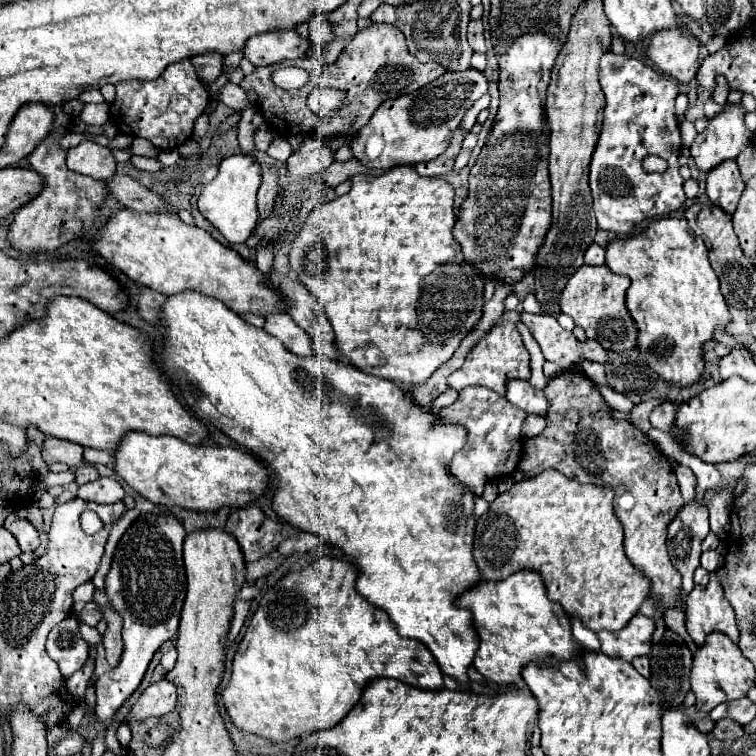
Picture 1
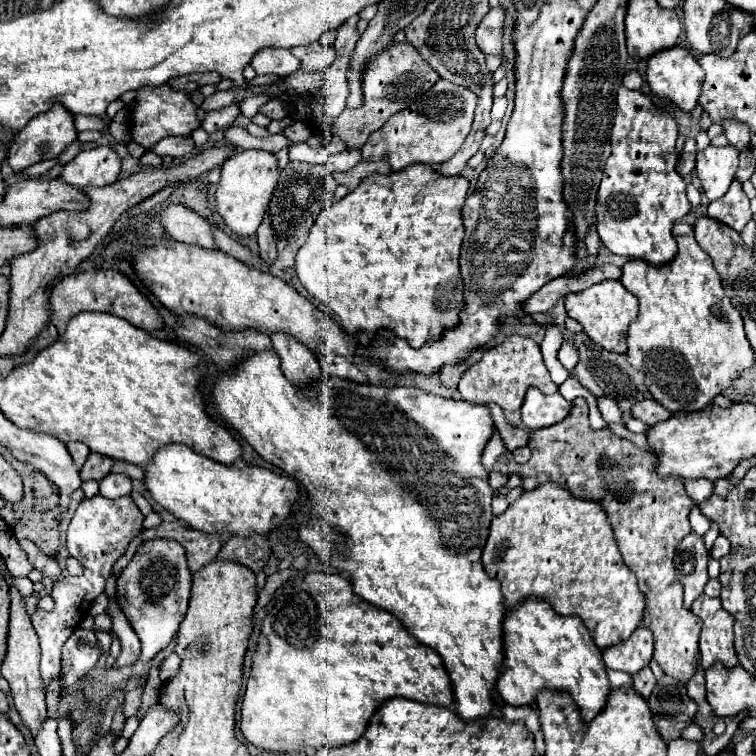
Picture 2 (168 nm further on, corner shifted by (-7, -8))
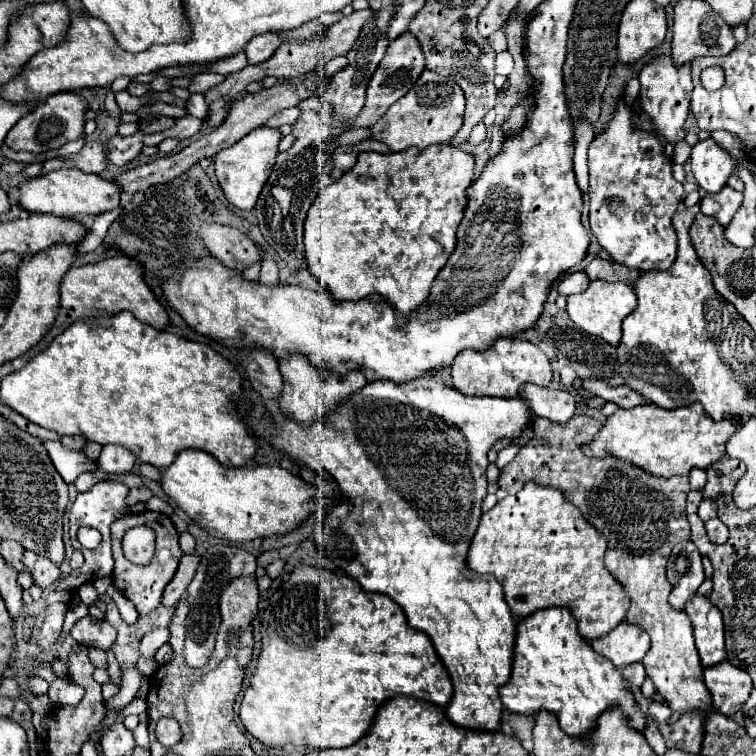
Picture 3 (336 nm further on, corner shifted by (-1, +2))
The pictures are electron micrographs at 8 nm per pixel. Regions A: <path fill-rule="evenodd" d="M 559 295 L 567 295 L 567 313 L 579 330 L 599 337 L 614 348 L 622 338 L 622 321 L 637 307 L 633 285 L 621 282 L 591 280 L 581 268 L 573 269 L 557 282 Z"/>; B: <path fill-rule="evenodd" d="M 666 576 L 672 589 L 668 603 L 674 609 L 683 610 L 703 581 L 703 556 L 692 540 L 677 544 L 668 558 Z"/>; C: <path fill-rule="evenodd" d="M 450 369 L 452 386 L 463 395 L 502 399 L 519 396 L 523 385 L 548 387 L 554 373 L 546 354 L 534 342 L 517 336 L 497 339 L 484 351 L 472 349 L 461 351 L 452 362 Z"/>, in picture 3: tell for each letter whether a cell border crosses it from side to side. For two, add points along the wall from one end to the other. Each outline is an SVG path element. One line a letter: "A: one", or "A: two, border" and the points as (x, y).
A: two, border (591, 280), (584, 290), (567, 296)
B: one
C: one

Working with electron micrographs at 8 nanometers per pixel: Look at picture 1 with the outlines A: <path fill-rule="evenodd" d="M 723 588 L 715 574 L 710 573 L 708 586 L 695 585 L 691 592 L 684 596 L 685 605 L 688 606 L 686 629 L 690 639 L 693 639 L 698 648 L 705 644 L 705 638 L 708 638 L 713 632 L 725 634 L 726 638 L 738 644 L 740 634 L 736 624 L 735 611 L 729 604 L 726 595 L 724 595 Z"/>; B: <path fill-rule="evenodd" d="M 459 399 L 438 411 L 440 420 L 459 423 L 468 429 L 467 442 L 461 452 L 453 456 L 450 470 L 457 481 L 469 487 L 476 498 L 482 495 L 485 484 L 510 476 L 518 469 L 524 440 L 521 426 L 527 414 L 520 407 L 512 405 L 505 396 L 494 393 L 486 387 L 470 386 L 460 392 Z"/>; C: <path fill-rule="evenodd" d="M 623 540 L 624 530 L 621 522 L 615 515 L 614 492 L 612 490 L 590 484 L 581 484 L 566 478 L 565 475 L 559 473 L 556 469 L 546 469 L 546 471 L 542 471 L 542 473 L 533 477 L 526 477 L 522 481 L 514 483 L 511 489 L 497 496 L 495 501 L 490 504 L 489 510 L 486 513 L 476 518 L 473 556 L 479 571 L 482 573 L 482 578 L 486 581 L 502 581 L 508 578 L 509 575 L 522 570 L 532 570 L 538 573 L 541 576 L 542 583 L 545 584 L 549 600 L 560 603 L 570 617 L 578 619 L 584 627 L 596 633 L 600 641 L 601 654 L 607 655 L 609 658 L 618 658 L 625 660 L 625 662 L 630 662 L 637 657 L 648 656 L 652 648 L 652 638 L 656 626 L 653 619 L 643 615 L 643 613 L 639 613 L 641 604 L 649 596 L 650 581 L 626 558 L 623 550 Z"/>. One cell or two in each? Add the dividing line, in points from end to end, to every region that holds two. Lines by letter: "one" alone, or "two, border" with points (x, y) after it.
A: one
B: one
C: two, border (638, 612), (618, 630), (604, 629), (596, 633)

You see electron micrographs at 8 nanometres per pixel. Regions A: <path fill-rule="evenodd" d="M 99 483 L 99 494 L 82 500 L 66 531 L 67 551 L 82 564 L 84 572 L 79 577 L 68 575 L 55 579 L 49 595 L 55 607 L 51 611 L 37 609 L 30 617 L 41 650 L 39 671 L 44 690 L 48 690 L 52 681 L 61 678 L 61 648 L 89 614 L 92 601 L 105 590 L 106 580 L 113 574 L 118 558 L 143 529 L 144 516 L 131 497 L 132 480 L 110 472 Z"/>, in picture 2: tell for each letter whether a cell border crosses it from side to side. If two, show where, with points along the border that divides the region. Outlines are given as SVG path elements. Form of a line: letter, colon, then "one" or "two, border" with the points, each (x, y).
A: two, border (98, 494), (111, 499), (130, 496)

